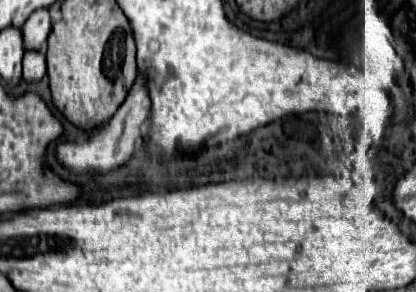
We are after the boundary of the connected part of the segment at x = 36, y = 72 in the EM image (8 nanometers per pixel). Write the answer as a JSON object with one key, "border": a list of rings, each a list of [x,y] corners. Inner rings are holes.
{"border":[[[25,53],[23,57],[23,79],[27,85],[33,85],[45,77],[45,53]]]}

